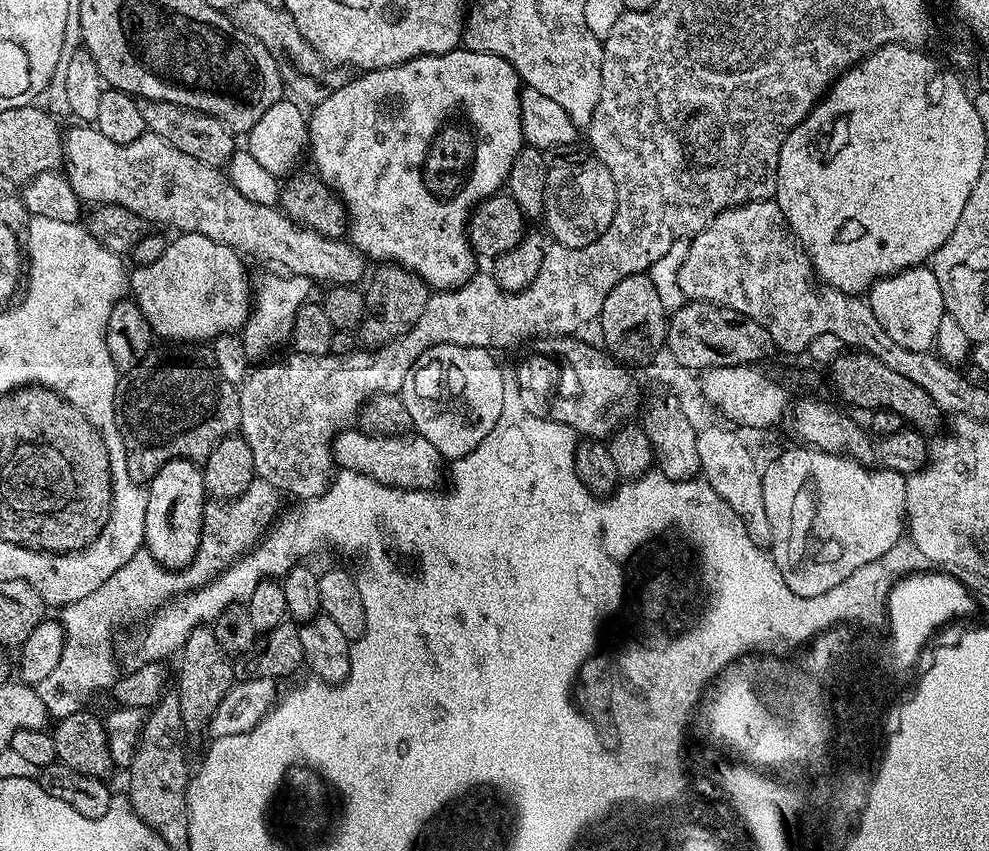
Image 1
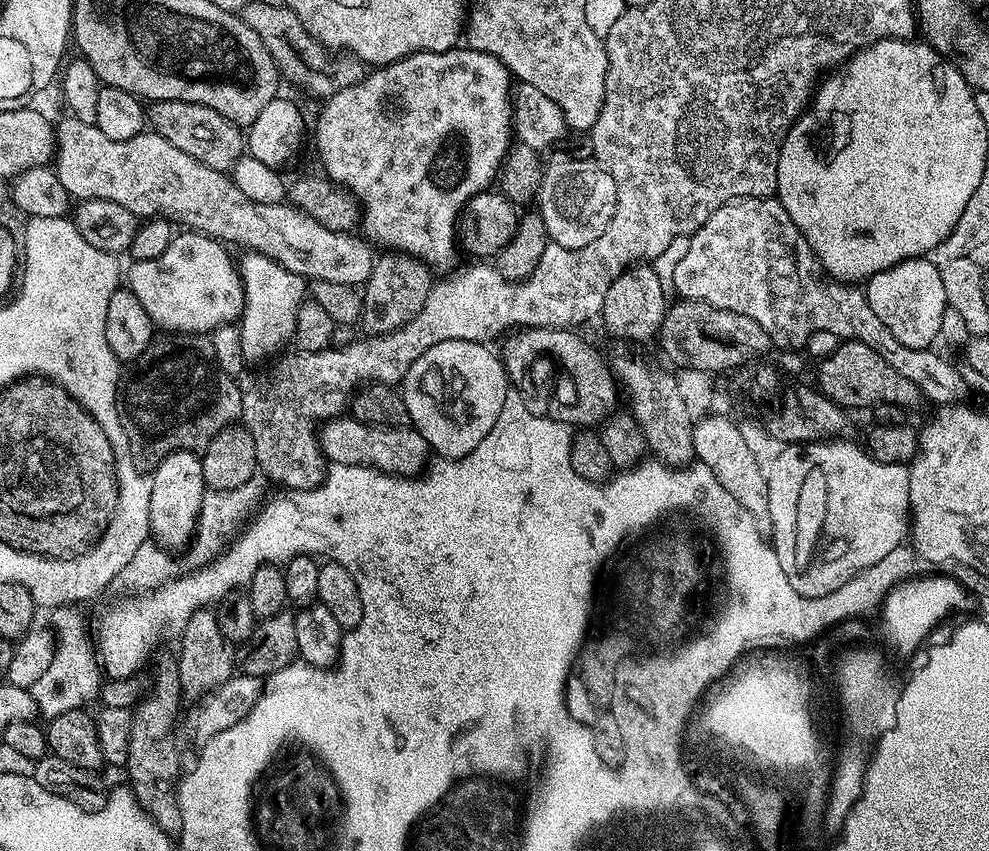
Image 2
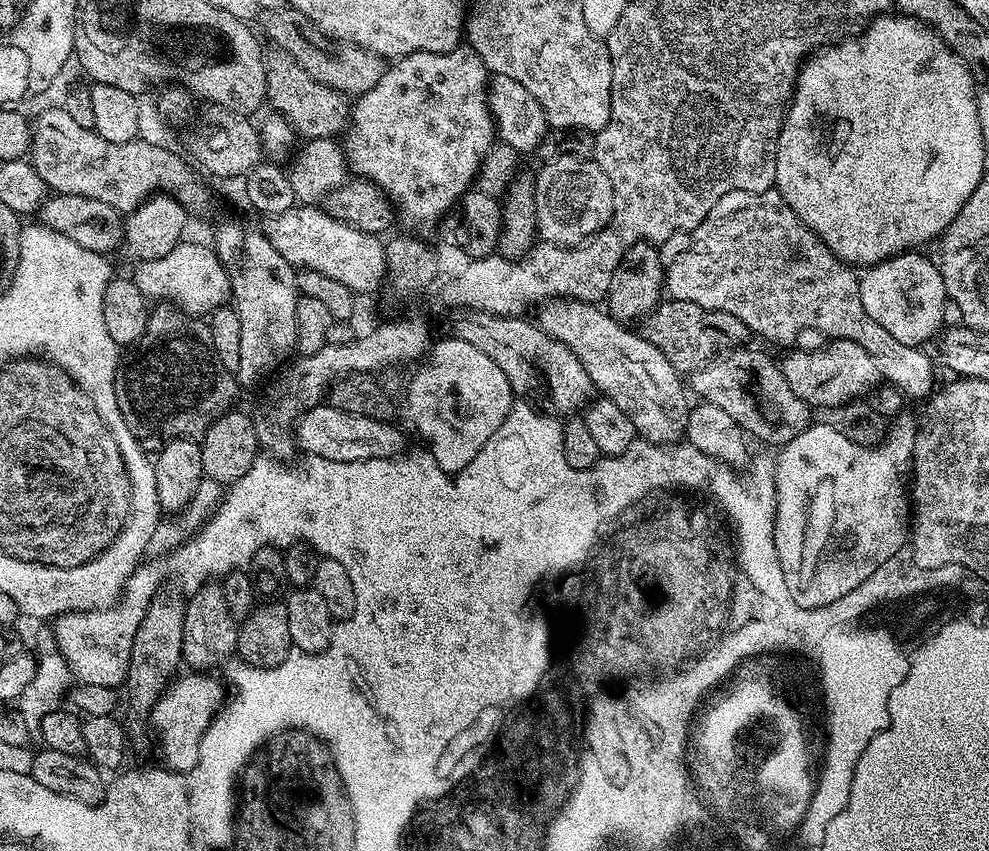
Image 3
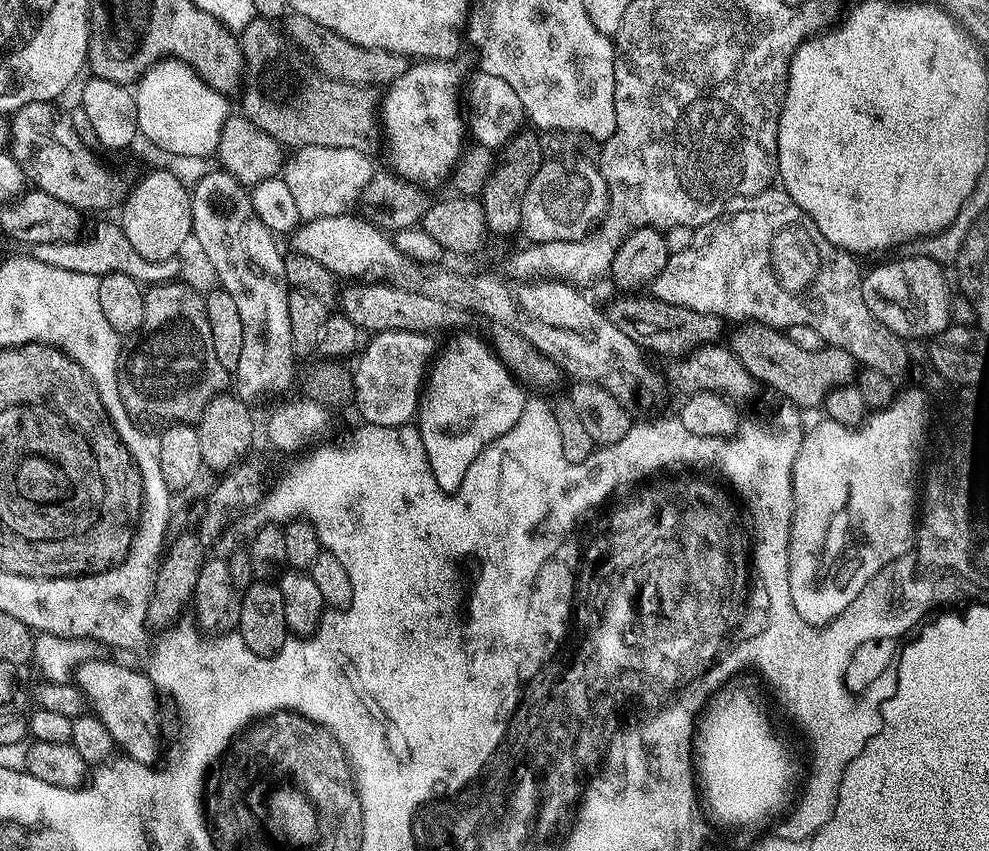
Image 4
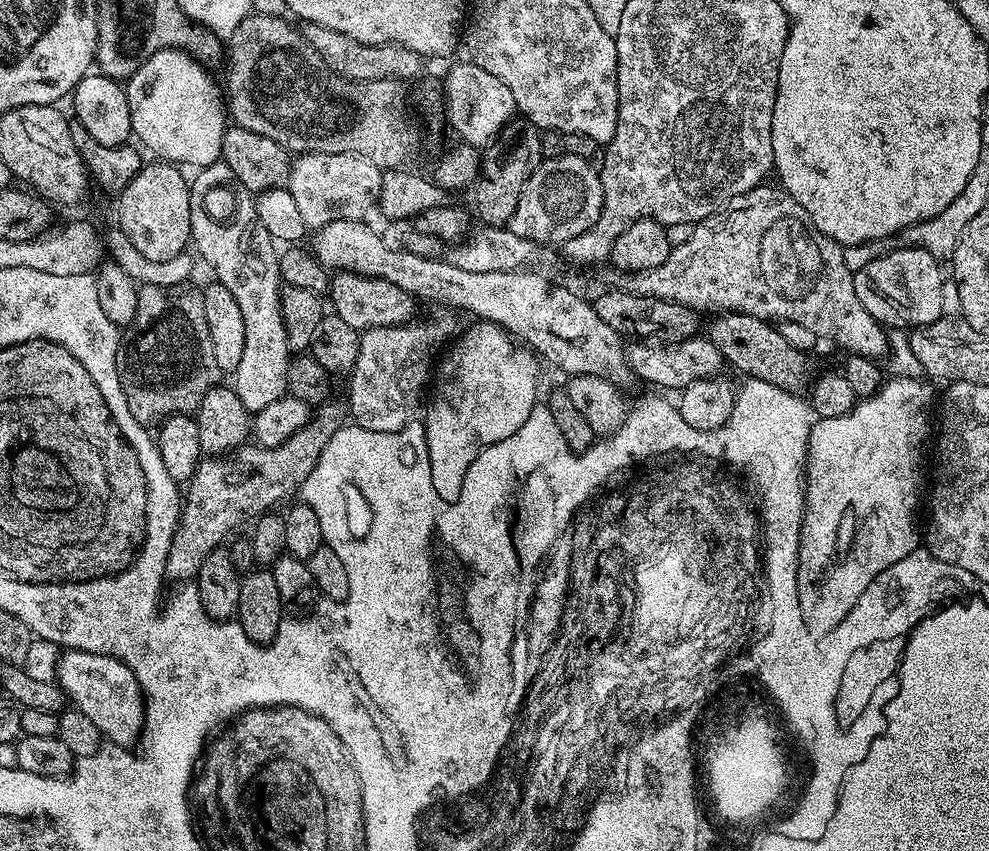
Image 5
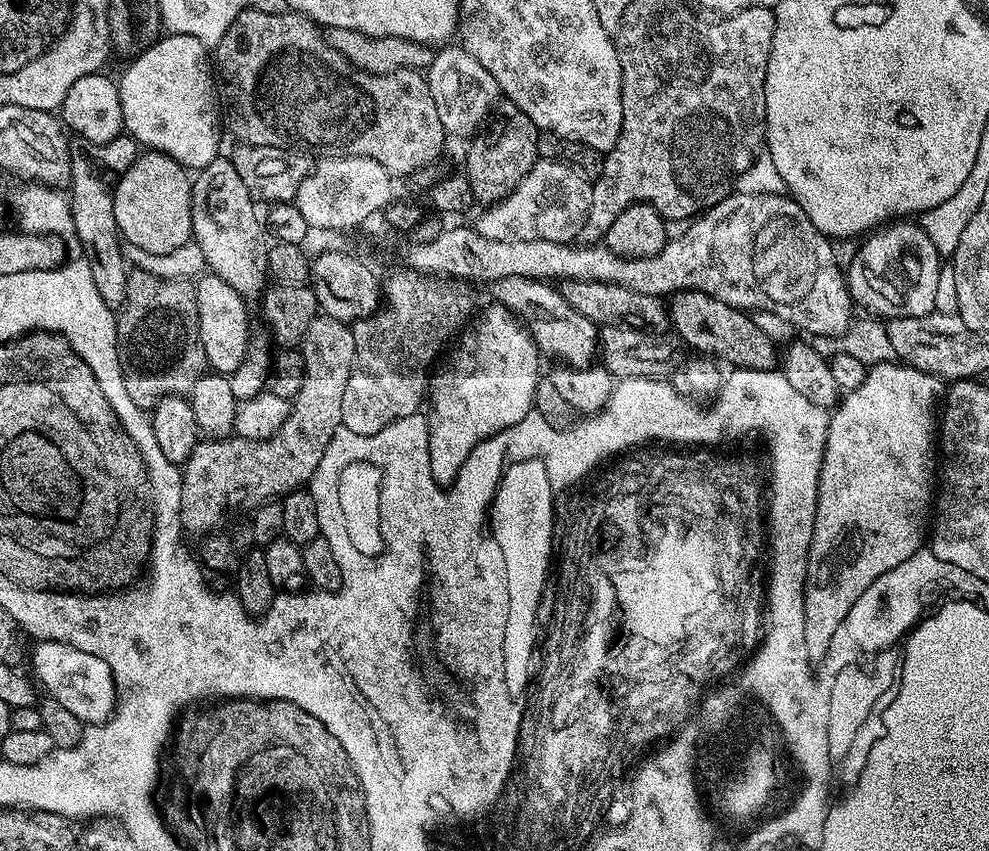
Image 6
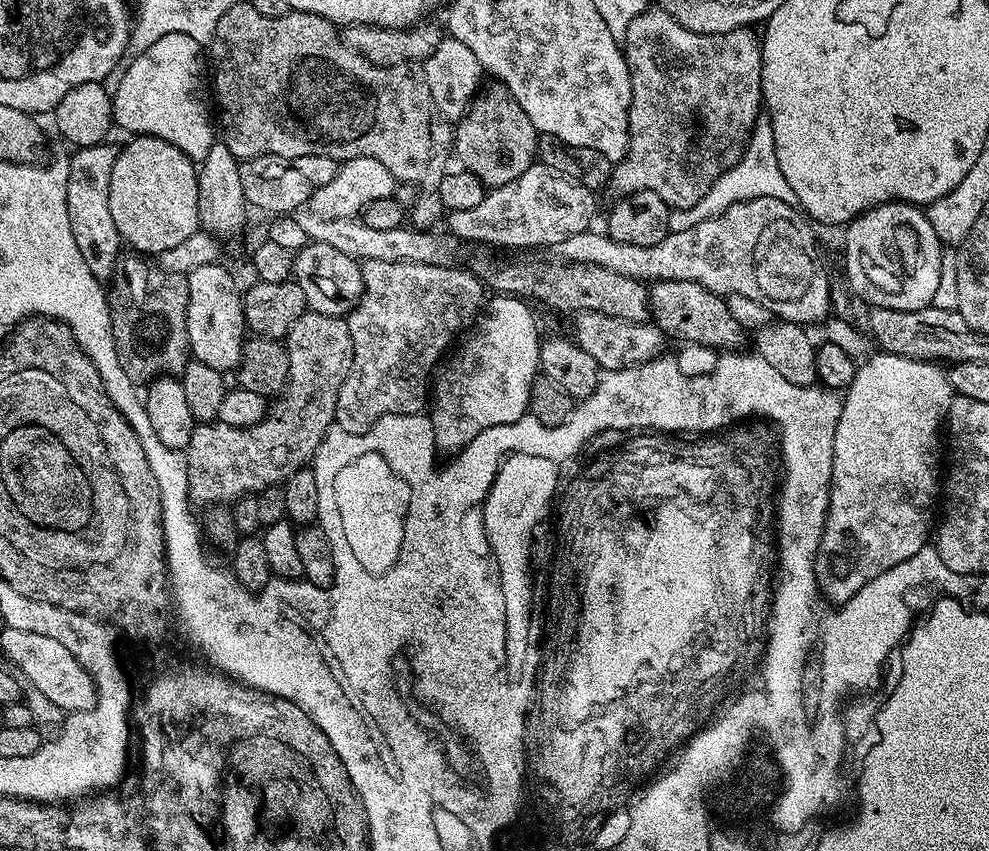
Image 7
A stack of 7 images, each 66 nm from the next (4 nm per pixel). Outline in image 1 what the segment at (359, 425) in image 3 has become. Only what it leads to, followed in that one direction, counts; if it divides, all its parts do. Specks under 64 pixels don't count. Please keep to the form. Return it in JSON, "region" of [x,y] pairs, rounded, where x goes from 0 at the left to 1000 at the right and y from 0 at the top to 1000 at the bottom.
{"region":[[[357,501],[355,503],[349,503],[348,506],[341,510],[339,517],[336,519],[336,533],[339,544],[347,553],[370,557],[374,562],[378,562],[395,573],[431,573],[437,576],[444,570],[441,568],[445,564],[447,537],[445,531],[439,529],[439,524],[435,524],[435,519],[431,519],[431,515],[424,510],[414,510],[412,512],[378,512],[370,508],[365,508],[363,502]]]}

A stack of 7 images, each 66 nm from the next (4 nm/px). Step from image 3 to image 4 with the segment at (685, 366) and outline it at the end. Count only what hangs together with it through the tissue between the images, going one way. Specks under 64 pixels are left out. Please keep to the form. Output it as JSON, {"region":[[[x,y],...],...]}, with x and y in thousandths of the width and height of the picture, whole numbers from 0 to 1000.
{"region":[[[632,347],[623,353],[619,362],[614,363],[615,373],[646,409],[656,415],[664,414],[667,418],[691,421],[705,414],[716,404],[723,404],[729,397],[728,389],[734,384],[733,377],[722,369],[706,369],[706,364],[698,364],[694,360],[677,360],[677,355],[669,355],[662,350],[645,353],[646,349]]]}

